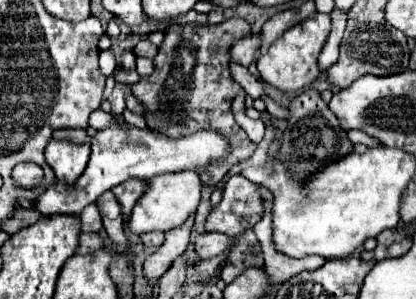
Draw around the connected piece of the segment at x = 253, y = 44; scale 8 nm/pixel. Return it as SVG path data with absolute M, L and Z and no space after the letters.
M252 34L250 38L246 36L246 38L238 40L238 42L232 46L230 54L232 54L232 58L238 60L242 66L250 66L250 62L254 60L254 52L256 52L260 46L262 46L260 34Z

